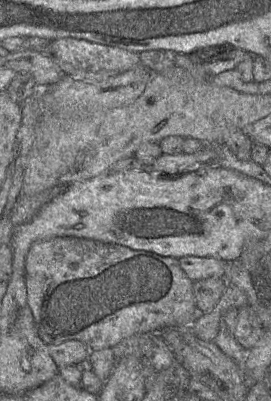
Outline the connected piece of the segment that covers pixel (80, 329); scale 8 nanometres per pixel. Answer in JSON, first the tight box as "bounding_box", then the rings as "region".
{"bounding_box":[25,237,198,352],"region":[[[53,237],[35,242],[25,257],[27,303],[36,331],[47,346],[70,340],[83,342],[89,352],[113,348],[122,340],[143,333],[190,328],[198,317],[193,282],[174,257],[75,237]]]}

